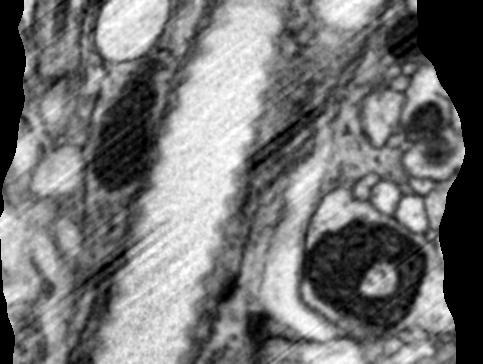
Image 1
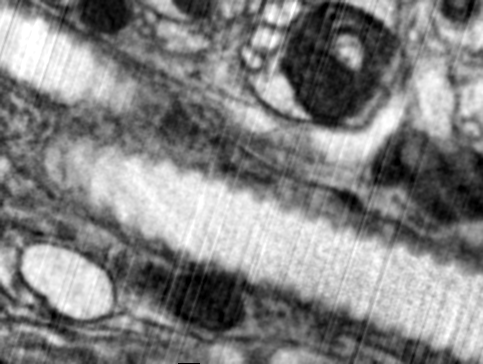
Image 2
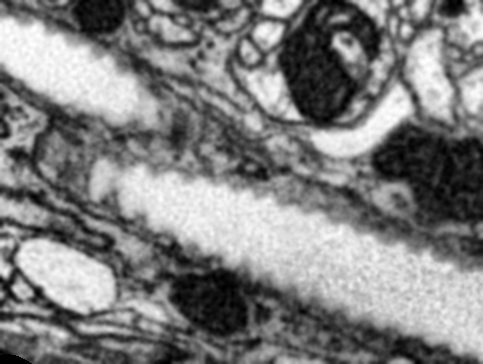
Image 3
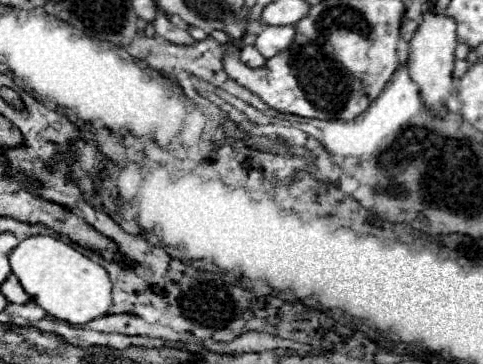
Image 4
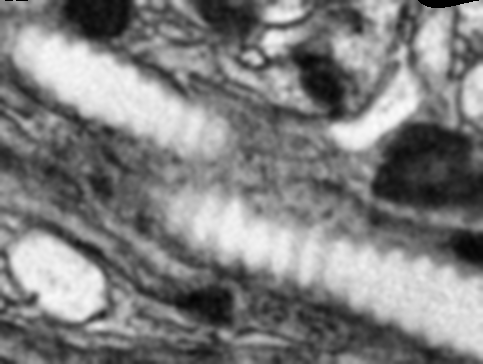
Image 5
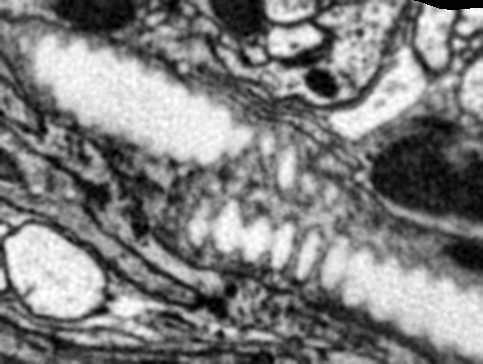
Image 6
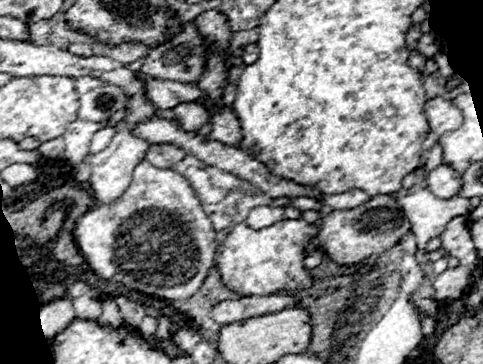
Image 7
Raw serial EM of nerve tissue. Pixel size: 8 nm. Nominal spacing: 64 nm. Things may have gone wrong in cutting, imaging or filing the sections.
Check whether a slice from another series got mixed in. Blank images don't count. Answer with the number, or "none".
7

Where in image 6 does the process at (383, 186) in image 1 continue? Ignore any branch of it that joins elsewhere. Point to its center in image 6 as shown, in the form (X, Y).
(287, 42)

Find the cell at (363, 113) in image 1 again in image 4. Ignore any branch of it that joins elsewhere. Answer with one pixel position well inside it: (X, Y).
(163, 28)

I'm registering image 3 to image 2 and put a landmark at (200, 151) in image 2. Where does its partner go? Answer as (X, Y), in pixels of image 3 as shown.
(207, 159)

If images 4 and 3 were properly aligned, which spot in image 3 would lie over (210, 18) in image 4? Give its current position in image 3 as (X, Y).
(205, 10)

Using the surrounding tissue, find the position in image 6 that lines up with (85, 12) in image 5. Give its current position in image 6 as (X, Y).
(84, 6)

